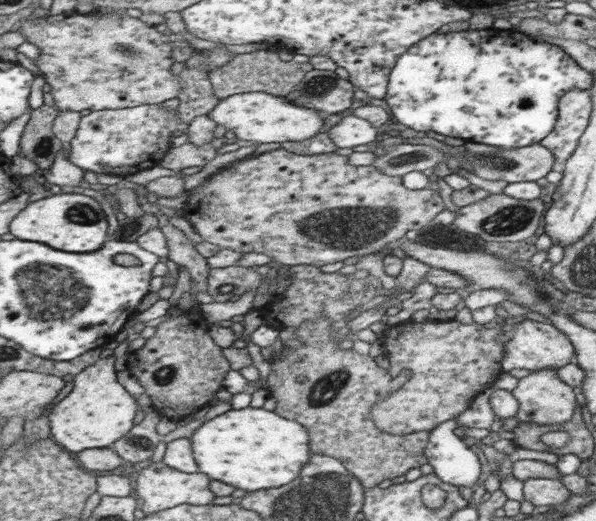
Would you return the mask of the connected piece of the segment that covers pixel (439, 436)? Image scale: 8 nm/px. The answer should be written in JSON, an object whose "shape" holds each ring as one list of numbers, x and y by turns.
{"shape":[[447,420,428,432,426,463,441,481,454,488,472,488,480,474,479,460,463,442,453,434,457,420]]}

